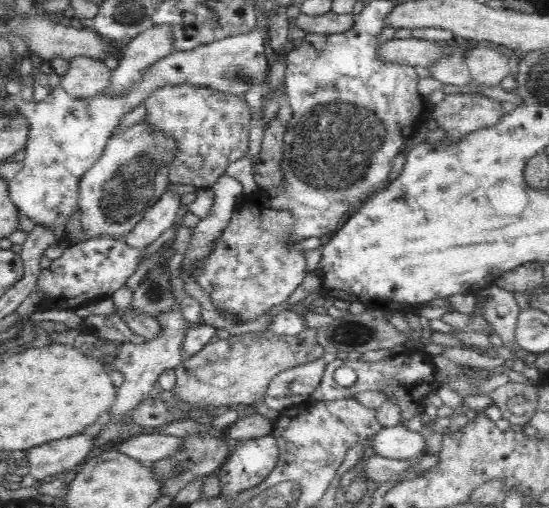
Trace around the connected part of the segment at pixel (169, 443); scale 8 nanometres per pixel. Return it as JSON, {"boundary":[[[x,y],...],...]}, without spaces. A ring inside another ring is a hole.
{"boundary":[[[145,432],[122,442],[118,450],[146,466],[152,466],[156,461],[178,451],[180,447],[182,447],[180,436]]]}

